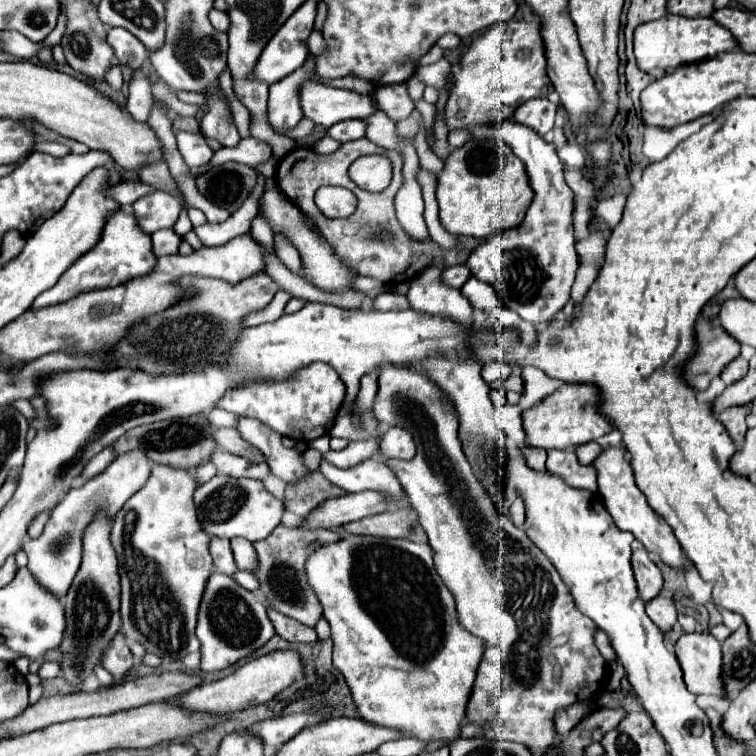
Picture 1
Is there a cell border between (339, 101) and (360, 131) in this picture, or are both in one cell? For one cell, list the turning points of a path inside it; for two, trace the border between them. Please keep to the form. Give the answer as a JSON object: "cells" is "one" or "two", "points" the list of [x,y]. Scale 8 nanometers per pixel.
{"cells":"two","points":[[327,128],[333,127],[336,123],[341,123],[342,121],[347,121],[350,119],[365,120]]}

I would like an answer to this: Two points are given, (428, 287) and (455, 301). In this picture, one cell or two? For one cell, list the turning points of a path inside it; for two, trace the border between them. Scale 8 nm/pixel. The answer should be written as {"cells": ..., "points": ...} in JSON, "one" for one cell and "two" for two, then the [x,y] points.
{"cells":"one","points":[[454,300]]}

